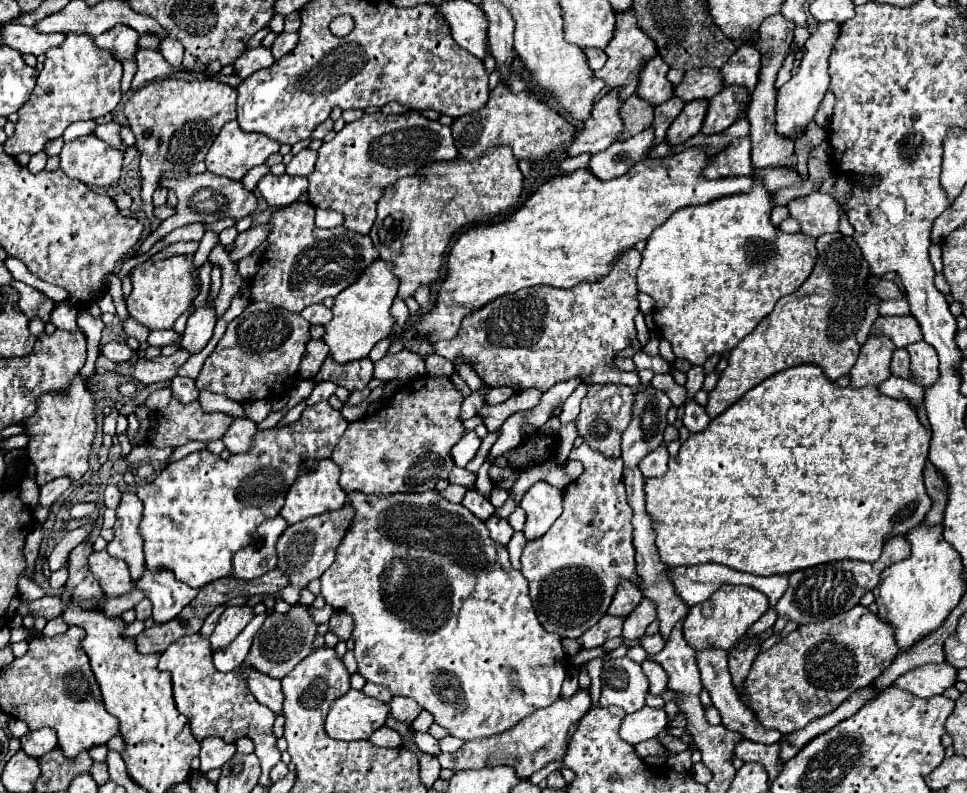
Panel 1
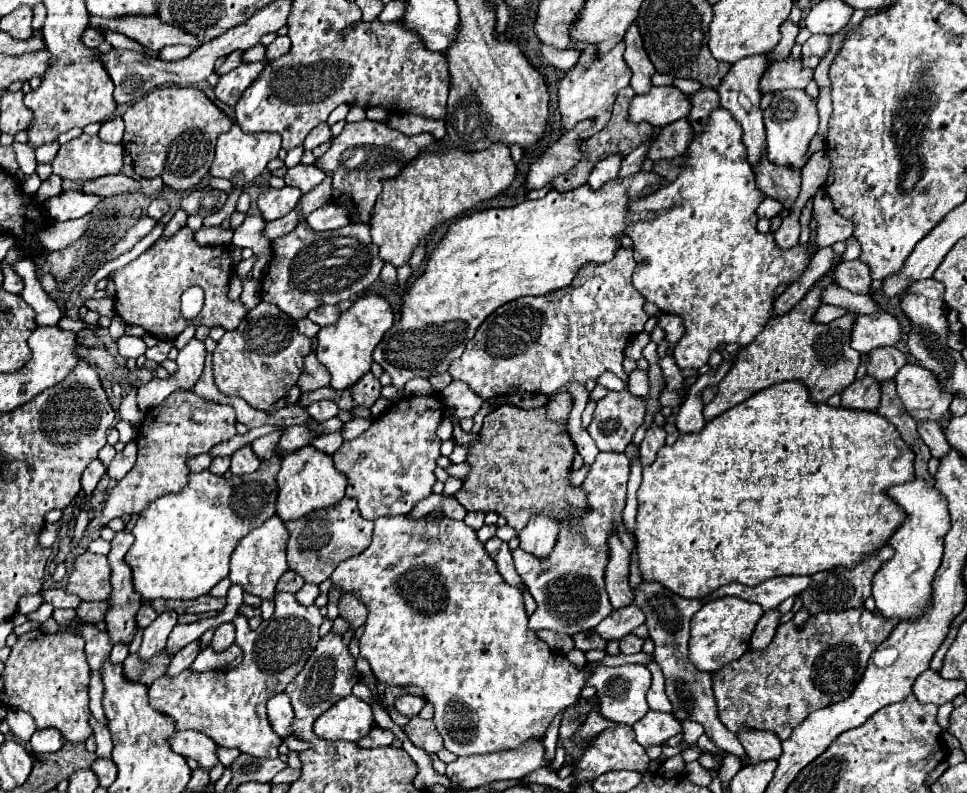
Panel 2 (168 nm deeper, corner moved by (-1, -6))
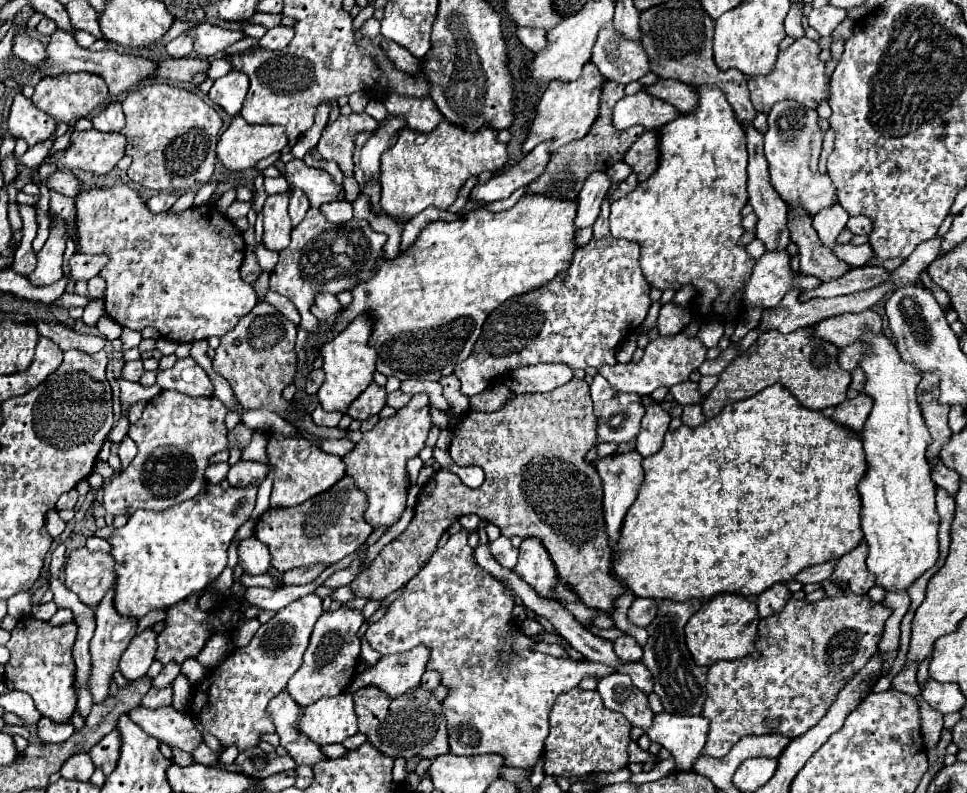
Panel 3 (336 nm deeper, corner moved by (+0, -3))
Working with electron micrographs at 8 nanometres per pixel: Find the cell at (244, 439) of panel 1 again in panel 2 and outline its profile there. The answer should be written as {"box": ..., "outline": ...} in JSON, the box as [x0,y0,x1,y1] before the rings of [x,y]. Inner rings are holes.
{"box":[230,445,260,475],"outline":[[[244,445],[240,447],[232,457],[232,465],[230,465],[230,471],[234,475],[244,475],[244,473],[252,473],[258,469],[260,465],[260,459],[254,455],[252,451],[252,445]]]}

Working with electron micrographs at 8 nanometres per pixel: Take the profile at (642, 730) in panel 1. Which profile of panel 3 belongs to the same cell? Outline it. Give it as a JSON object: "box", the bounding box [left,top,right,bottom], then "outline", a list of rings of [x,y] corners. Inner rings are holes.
{"box":[647,712,709,772],"outline":[[[663,712],[653,718],[653,726],[647,734],[651,742],[661,744],[675,756],[676,770],[688,772],[705,746],[707,732],[709,720],[705,716]]]}

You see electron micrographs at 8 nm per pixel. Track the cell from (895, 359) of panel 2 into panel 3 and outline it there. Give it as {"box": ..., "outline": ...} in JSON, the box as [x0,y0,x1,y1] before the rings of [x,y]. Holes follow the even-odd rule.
{"box":[839,344,865,370],"outline":[[[851,344],[851,346],[845,346],[845,348],[839,348],[839,366],[843,370],[855,370],[859,366],[859,360],[865,352],[865,346],[863,344]]]}

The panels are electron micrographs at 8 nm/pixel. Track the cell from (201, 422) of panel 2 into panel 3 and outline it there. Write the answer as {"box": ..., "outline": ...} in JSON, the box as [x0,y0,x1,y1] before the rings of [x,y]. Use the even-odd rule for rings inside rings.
{"box":[103,390,227,516],"outline":[[[161,390],[155,398],[151,398],[141,414],[141,418],[129,426],[127,436],[137,444],[137,456],[133,462],[115,478],[111,478],[103,488],[103,508],[113,514],[131,516],[135,510],[167,510],[177,506],[179,502],[197,496],[197,492],[205,486],[205,468],[209,466],[209,458],[227,448],[227,428],[225,428],[227,408],[215,398],[191,398],[183,392]]]}

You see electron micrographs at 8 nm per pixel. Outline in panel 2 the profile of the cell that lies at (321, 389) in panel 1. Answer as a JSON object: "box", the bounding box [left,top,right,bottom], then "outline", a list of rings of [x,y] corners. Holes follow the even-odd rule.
{"box":[308,401,338,421],"outline":[[[318,401],[308,407],[308,413],[310,417],[316,417],[316,421],[326,421],[338,413],[338,407],[334,405],[334,401]]]}

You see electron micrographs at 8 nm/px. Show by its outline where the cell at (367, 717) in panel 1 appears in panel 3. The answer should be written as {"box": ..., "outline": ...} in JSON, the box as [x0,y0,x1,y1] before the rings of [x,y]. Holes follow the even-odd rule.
{"box":[295,694,357,746],"outline":[[[351,694],[321,698],[305,706],[295,728],[319,746],[341,744],[345,738],[357,734],[357,716]]]}

